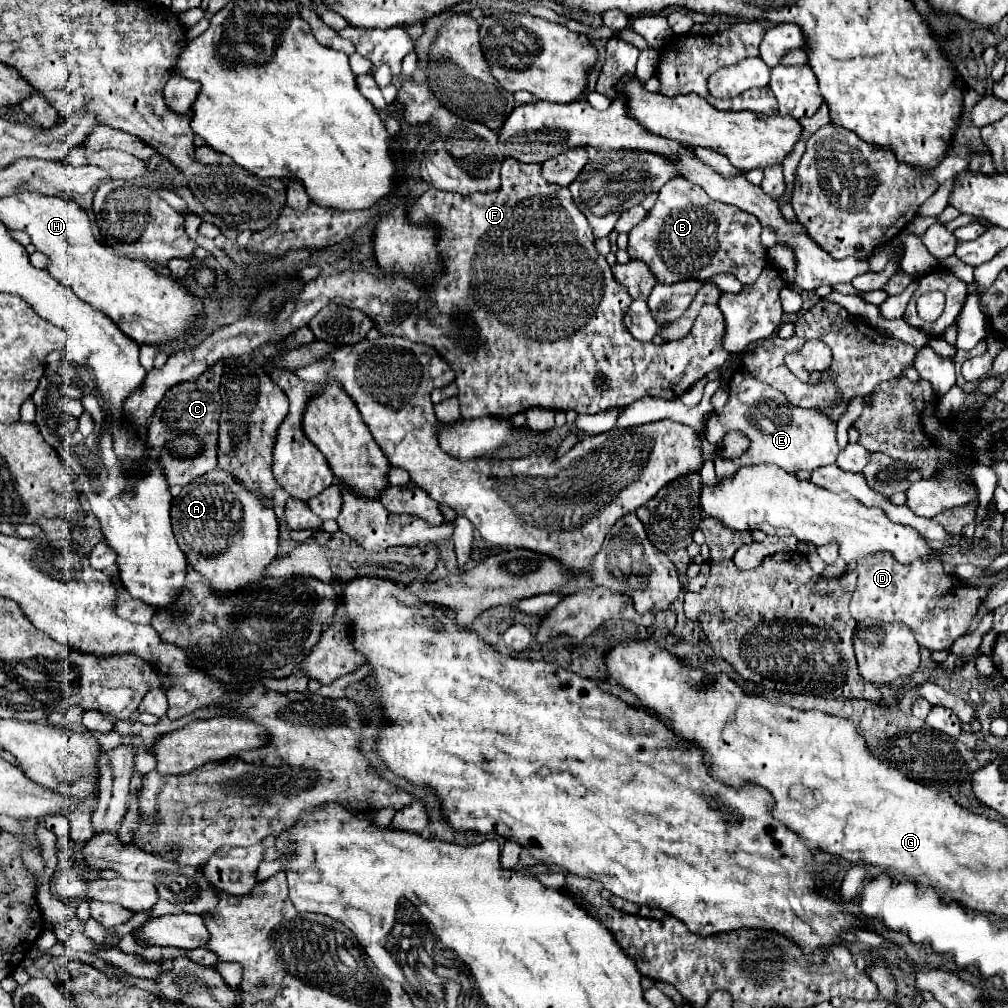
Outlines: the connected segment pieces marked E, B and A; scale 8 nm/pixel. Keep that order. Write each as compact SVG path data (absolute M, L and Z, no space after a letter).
M736 370L728 382L728 402L720 412L712 412L706 420L704 436L708 442L722 444L728 432L742 432L750 440L750 448L736 460L720 456L716 460L716 474L726 480L732 478L742 466L754 466L772 462L794 474L798 470L814 470L826 464L834 464L840 452L836 442L836 422L820 408L798 408L784 398L772 386L752 378L746 370Z
M674 178L658 192L656 206L630 230L628 254L642 260L662 284L696 278L708 280L714 274L734 274L742 284L752 284L766 266L766 248L760 244L760 220L736 206L720 204L684 180Z
M220 468L202 476L198 484L194 484L194 480L186 484L182 492L176 498L172 498L170 516L180 550L186 554L190 566L208 580L208 584L216 590L218 596L230 596L236 590L244 588L248 582L258 580L260 576L264 576L266 566L276 558L278 518L270 502L262 494L244 488L240 480L234 480Z

